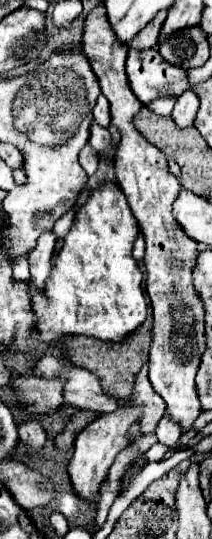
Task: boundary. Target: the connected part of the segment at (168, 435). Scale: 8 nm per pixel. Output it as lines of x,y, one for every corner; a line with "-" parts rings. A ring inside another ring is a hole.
165,414
161,418
161,422
157,424
157,428
155,428
155,434
157,434
161,444
165,444
165,446
169,446
173,450
179,436
181,436
181,428
177,428
177,424
173,424
173,420
169,420
169,414

